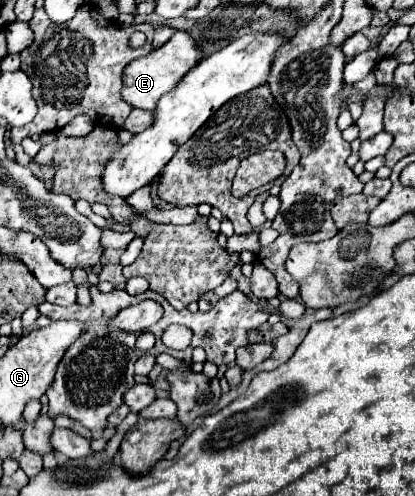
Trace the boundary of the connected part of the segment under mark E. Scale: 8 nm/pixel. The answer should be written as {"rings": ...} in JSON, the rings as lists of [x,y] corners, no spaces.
{"rings":[[[175,31],[175,35],[159,49],[153,49],[147,57],[143,59],[135,59],[125,67],[123,73],[123,89],[121,89],[121,97],[133,105],[133,107],[141,107],[141,109],[155,109],[157,101],[169,93],[171,89],[175,89],[175,85],[199,63],[203,61],[203,47],[199,47],[199,43],[191,37],[191,33],[187,31]]]}

